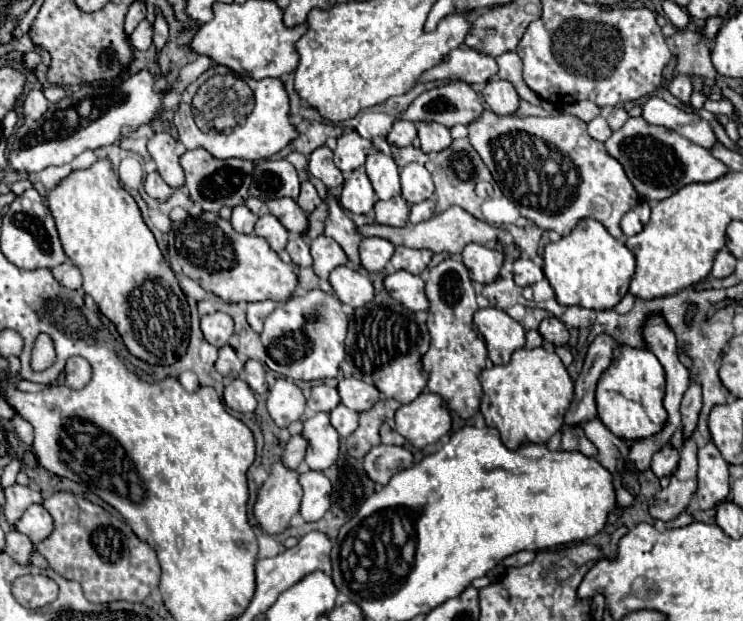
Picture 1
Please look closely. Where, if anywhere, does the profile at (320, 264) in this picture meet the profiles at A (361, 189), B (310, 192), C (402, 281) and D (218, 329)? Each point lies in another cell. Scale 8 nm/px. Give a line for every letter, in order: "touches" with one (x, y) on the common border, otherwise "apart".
A: apart
B: apart
C: apart
D: apart

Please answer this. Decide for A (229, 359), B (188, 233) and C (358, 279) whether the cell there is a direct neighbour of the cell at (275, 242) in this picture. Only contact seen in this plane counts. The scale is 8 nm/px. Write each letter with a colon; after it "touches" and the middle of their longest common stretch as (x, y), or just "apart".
A: apart
B: touches (266, 241)
C: apart

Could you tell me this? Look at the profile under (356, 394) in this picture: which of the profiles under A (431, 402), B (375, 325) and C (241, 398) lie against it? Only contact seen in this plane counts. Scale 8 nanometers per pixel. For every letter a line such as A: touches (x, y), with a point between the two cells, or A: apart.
A: apart
B: touches (369, 383)
C: apart

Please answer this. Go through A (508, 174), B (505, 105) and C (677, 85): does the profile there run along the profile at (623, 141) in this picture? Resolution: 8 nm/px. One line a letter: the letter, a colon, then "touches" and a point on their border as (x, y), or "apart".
A: touches (623, 170)
B: apart
C: apart

